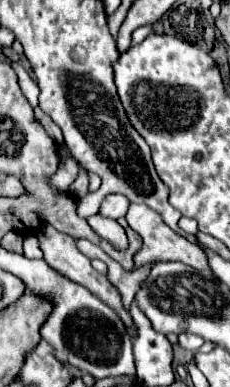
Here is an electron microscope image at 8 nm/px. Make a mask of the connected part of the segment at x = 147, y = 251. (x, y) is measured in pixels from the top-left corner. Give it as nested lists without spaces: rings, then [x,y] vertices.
[[[131,203],[131,205],[129,205],[129,211],[127,211],[127,215],[125,215],[125,219],[127,219],[129,227],[131,227],[133,231],[137,231],[137,233],[141,235],[141,239],[143,239],[141,249],[135,253],[135,259],[133,259],[135,265],[133,265],[131,271],[135,271],[135,269],[139,269],[139,267],[143,267],[143,265],[153,265],[153,263],[157,263],[157,261],[181,261],[181,263],[191,265],[191,267],[195,267],[195,269],[209,269],[207,257],[203,257],[203,251],[201,251],[197,245],[189,243],[183,235],[173,233],[173,229],[167,227],[167,223],[159,217],[159,213],[155,213],[155,211],[149,209],[147,205]]]

